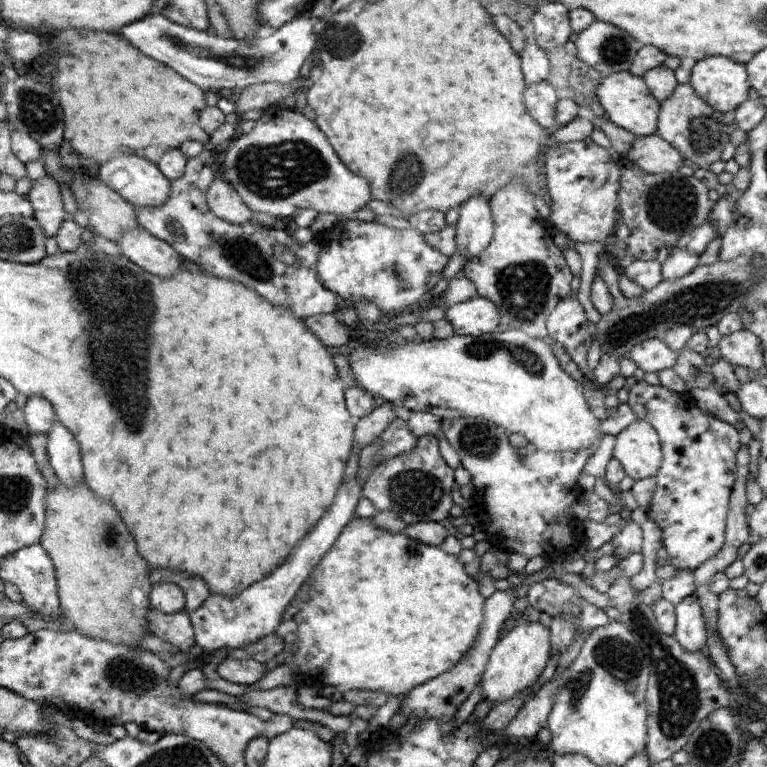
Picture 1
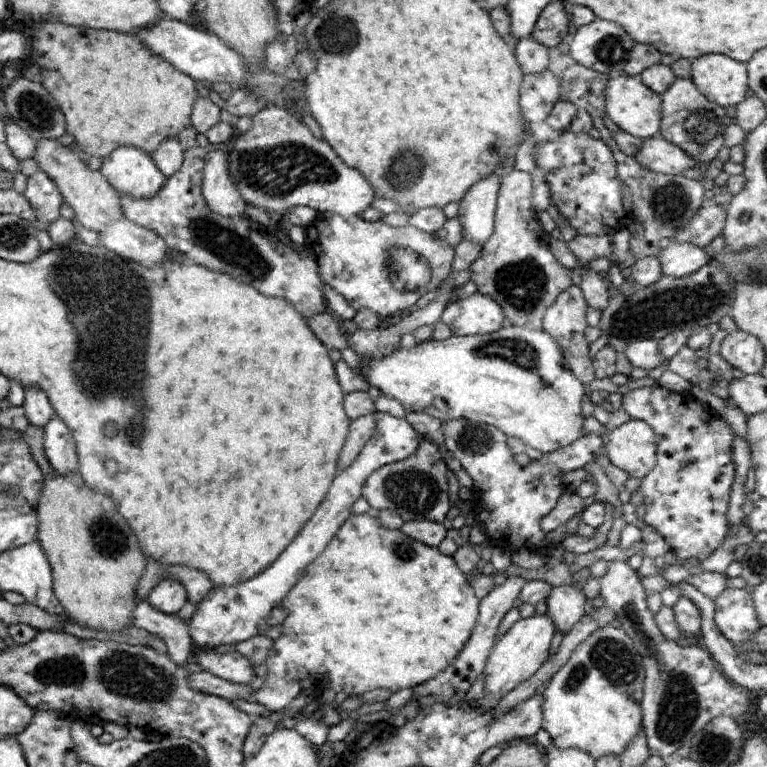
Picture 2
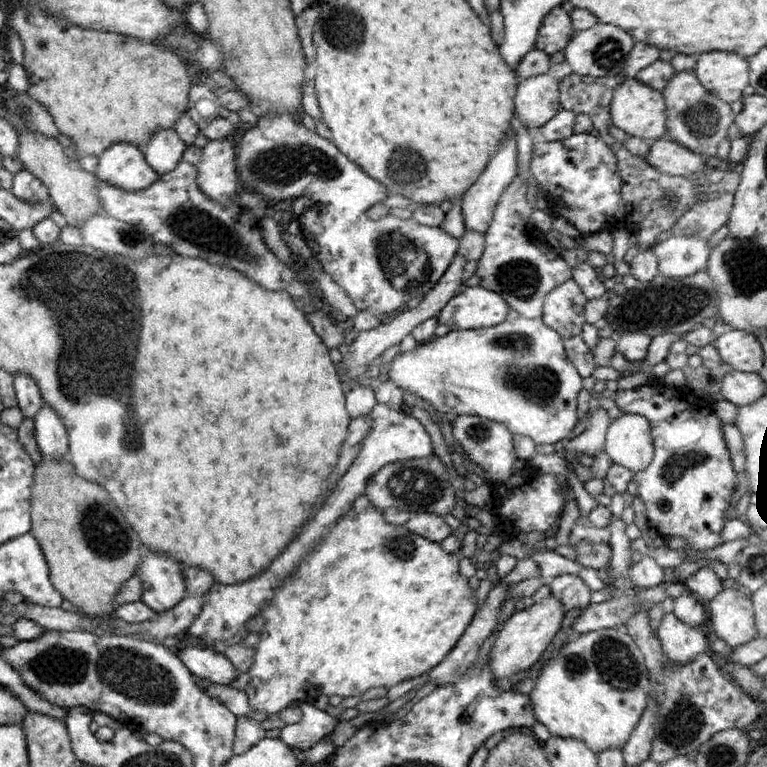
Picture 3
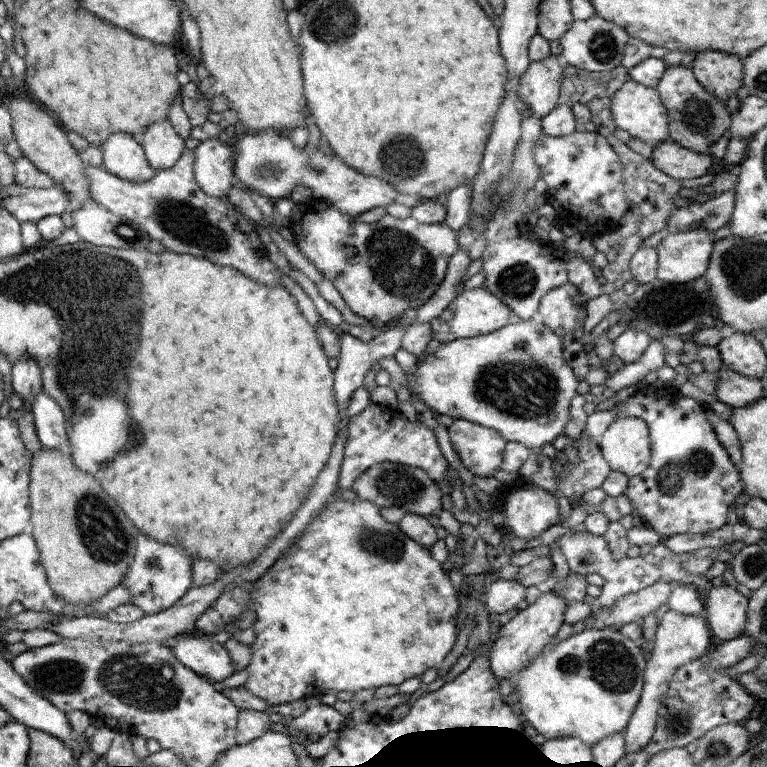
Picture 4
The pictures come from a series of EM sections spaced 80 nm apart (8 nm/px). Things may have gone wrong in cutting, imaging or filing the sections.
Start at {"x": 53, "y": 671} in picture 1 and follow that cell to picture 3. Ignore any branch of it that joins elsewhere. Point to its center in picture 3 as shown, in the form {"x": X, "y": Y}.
{"x": 144, "y": 686}

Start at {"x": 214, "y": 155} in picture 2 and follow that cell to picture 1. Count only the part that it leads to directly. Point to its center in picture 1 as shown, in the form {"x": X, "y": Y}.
{"x": 223, "y": 200}

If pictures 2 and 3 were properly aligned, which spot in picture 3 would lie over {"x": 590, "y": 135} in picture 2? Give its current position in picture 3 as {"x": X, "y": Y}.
{"x": 590, "y": 139}

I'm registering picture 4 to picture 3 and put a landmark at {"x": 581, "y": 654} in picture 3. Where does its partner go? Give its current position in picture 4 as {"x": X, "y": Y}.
{"x": 578, "y": 657}

